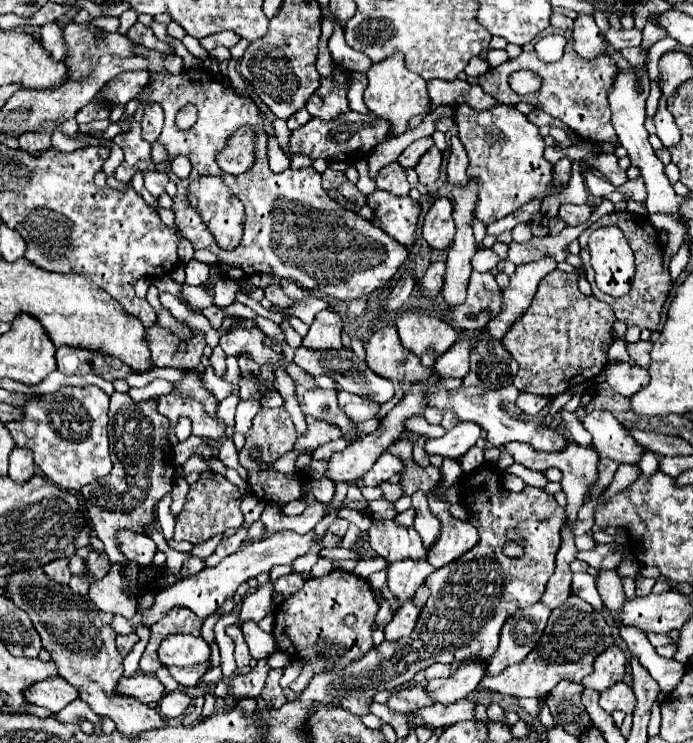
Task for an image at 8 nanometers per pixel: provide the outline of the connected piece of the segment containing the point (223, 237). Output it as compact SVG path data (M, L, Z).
M202 176L196 178L190 186L188 186L188 206L194 208L196 212L200 212L202 222L208 226L208 230L212 232L216 244L222 250L234 250L240 244L242 232L244 232L244 206L242 202L230 192L230 188L214 176Z

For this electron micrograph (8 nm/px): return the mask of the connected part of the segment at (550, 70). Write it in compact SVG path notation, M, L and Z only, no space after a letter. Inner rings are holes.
M549 25L538 37L534 38L530 44L524 46L522 54L514 60L508 60L504 62L502 66L496 66L496 68L490 68L484 76L478 76L478 84L482 86L484 82L484 92L490 94L492 98L496 98L498 102L502 104L518 104L518 102L528 102L540 110L544 110L546 114L562 120L568 128L572 128L576 134L580 134L584 140L590 140L590 142L596 142L596 144L602 144L602 142L608 142L608 144L616 144L618 138L616 138L616 130L610 122L610 110L608 110L608 100L606 100L606 92L608 92L608 86L612 86L612 78L616 76L616 62L610 58L610 56L600 56L600 58L594 58L594 60L582 60L574 48L572 48L572 36L570 32L565 32L561 29L557 29ZM550 34L564 35L568 44L564 48L564 56L554 62L554 64L546 64L542 62L538 56L536 56L536 42L542 37ZM518 68L528 68L532 72L536 72L540 78L542 78L542 88L534 94L526 94L526 96L520 96L516 94L510 84L508 84L508 76L518 70Z

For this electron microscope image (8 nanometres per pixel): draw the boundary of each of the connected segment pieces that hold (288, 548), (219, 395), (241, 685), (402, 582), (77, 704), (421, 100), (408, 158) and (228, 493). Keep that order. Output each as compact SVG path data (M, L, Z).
M290 530L274 532L266 540L250 544L250 546L244 546L238 552L226 556L214 568L204 568L198 574L192 574L188 578L178 580L170 588L156 592L154 594L154 604L148 608L148 612L144 612L140 608L140 616L134 616L130 620L124 618L124 616L114 616L112 628L116 630L116 634L132 634L132 632L136 632L138 626L148 626L150 628L154 622L158 622L174 606L184 606L184 608L192 610L198 618L208 618L216 608L220 608L228 598L232 598L232 594L236 592L236 588L242 582L246 582L248 578L256 578L262 572L270 572L272 566L276 566L276 564L292 564L298 556L304 556L308 552L310 544L312 544L312 532L308 532L304 536L296 534L296 532L290 532Z
M206 366L204 368L204 372L202 372L202 386L206 388L206 390L210 390L212 394L216 394L216 400L218 402L222 402L228 394L230 394L230 386L222 380L222 378L218 378L216 374L214 374L214 370L212 370L212 366Z
M260 660L250 674L232 678L230 684L232 684L234 696L258 696L264 686L264 674L268 674L268 666L266 666L266 660Z
M402 560L394 562L388 568L388 586L400 598L400 604L408 602L416 588L434 572L434 566L428 560Z
M76 698L74 702L70 702L66 708L62 708L56 718L60 722L72 722L72 724L80 724L82 718L88 718L92 724L100 724L100 716L94 714L86 702L82 702L80 698Z
M394 52L388 58L374 62L368 72L368 88L364 92L364 102L368 106L368 110L372 110L374 114L378 114L380 118L388 118L388 122L392 122L392 134L402 134L408 126L408 120L412 116L422 114L424 110L428 110L430 106L430 98L426 92L426 82L418 76L412 74L406 64L404 64L404 54Z
M430 136L412 142L412 144L398 156L398 164L400 164L402 168L414 168L414 166L418 164L418 160L424 156L424 152L426 152L428 148L432 148L432 146L434 146L434 142L432 142Z
M202 472L200 480L190 484L186 502L182 512L176 516L176 530L174 530L174 540L186 540L190 544L200 544L206 542L208 538L226 532L228 528L240 528L244 522L242 510L240 510L242 494L240 490L228 482L222 474L218 472Z

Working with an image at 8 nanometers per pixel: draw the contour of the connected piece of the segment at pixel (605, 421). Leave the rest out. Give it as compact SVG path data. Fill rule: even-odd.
M606 410L590 412L582 418L582 426L590 432L592 444L600 458L612 458L616 462L636 464L646 452L636 444L634 438L624 430L624 426Z

